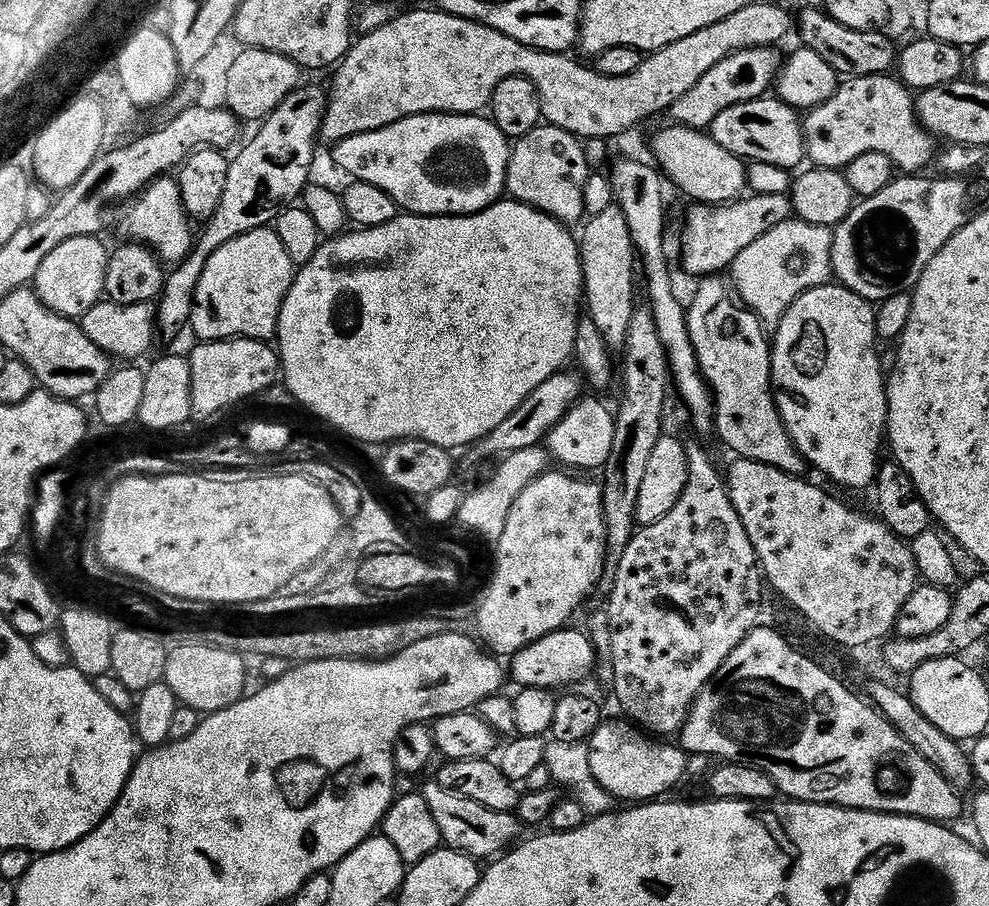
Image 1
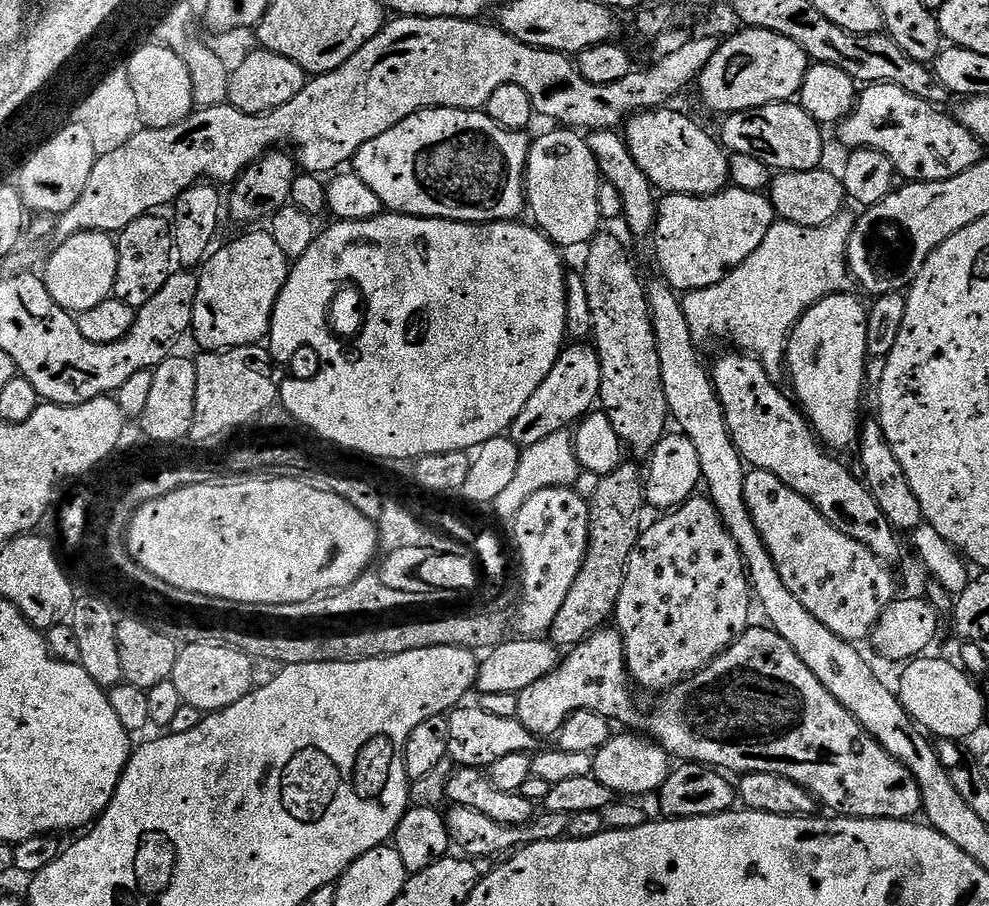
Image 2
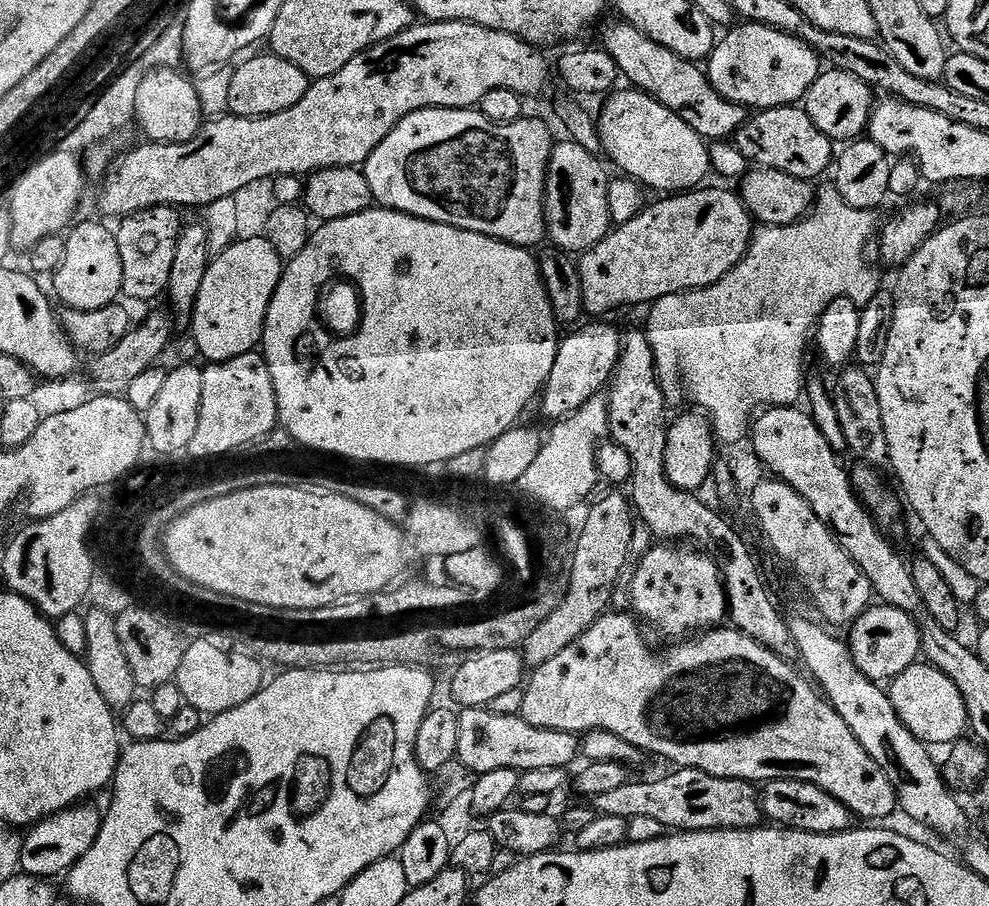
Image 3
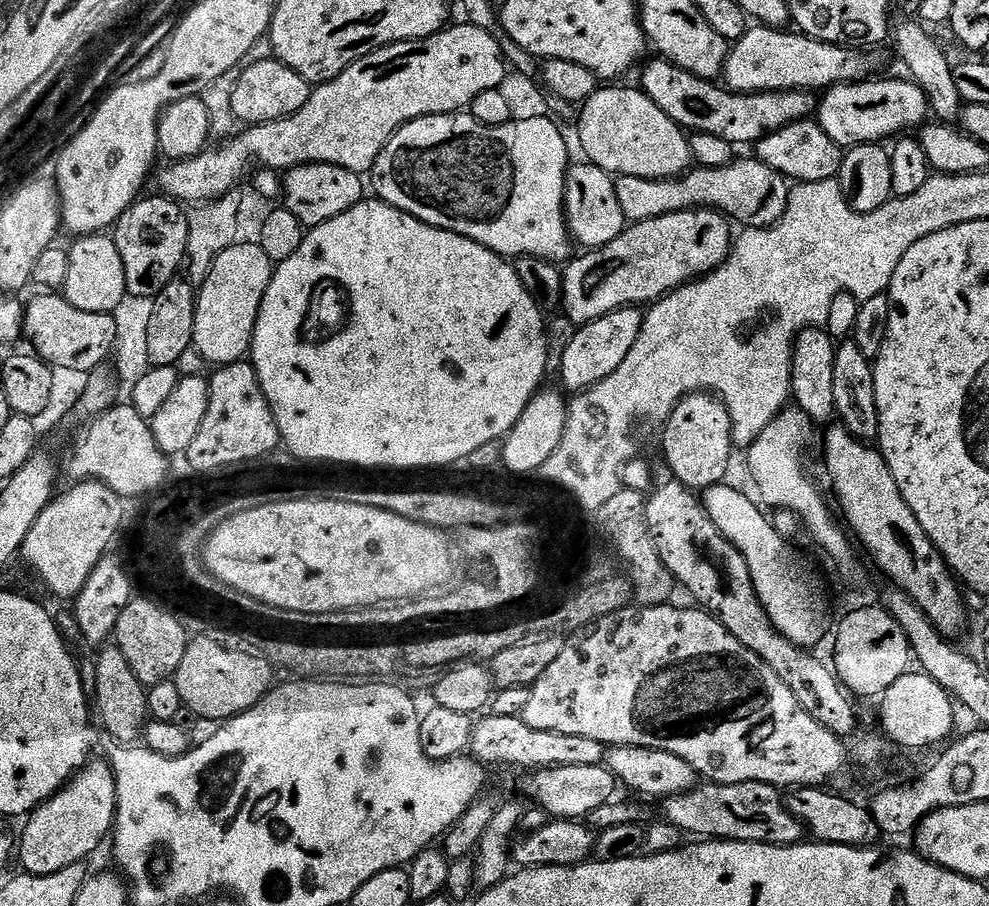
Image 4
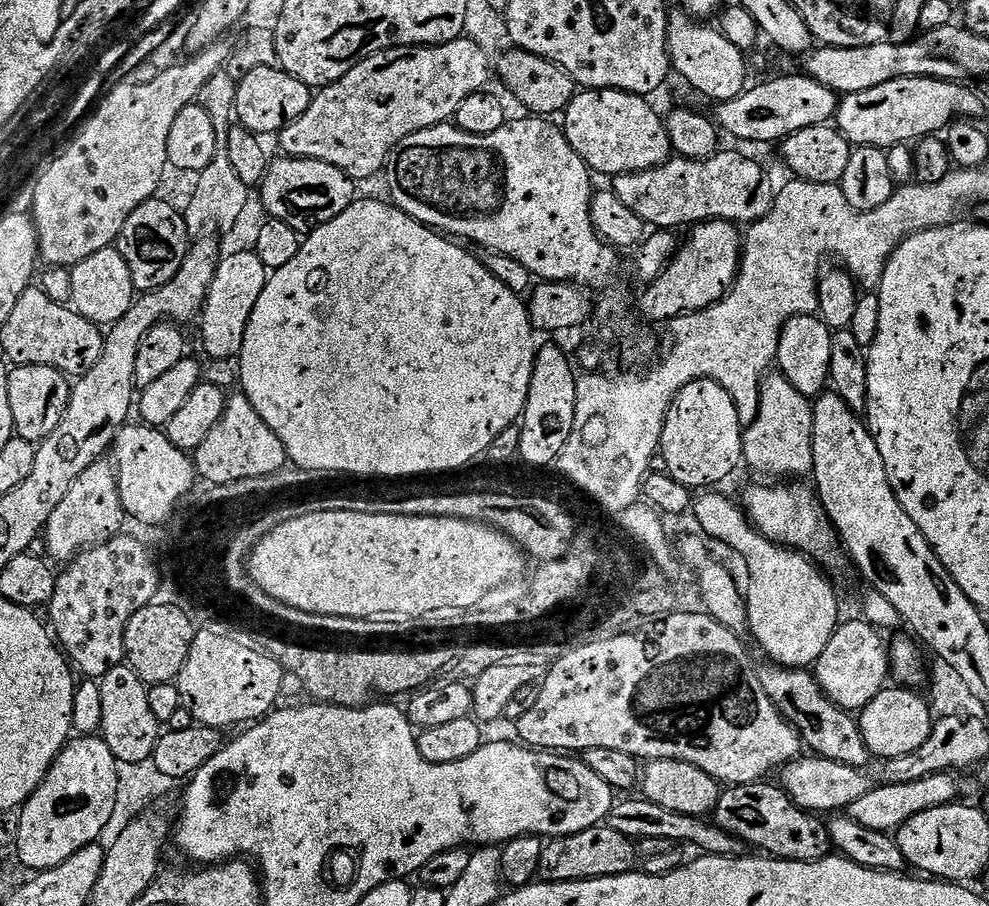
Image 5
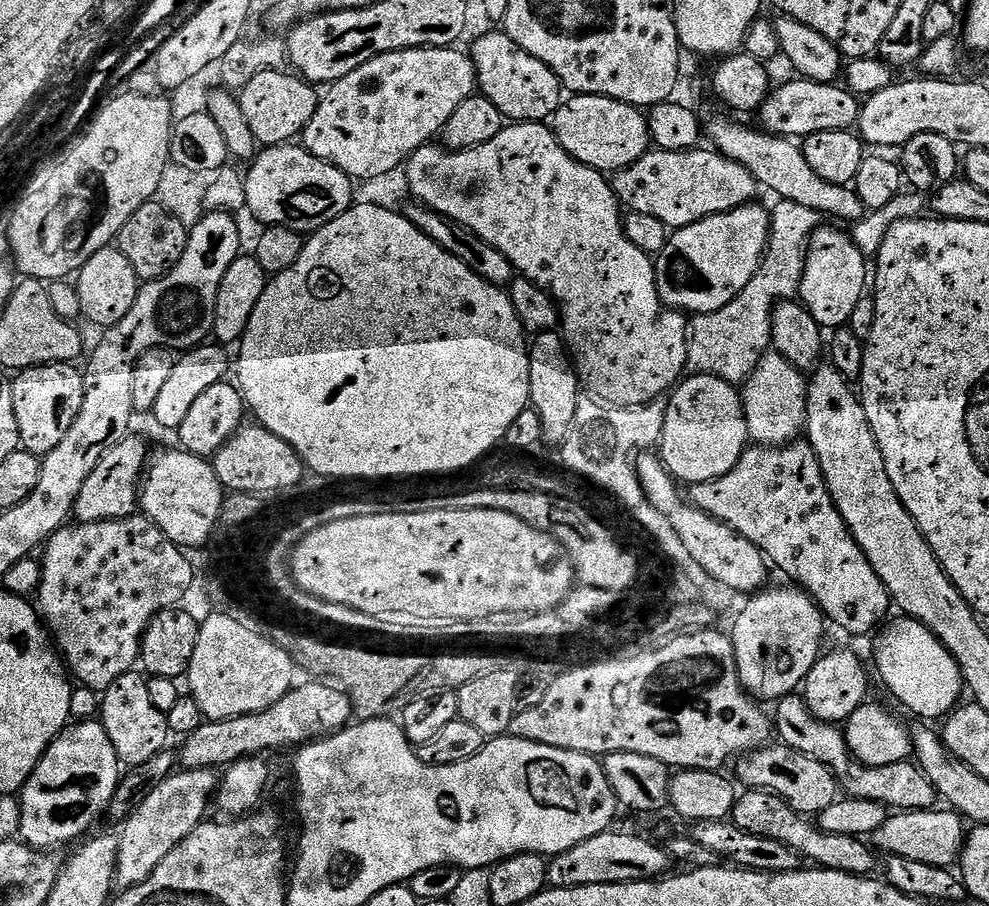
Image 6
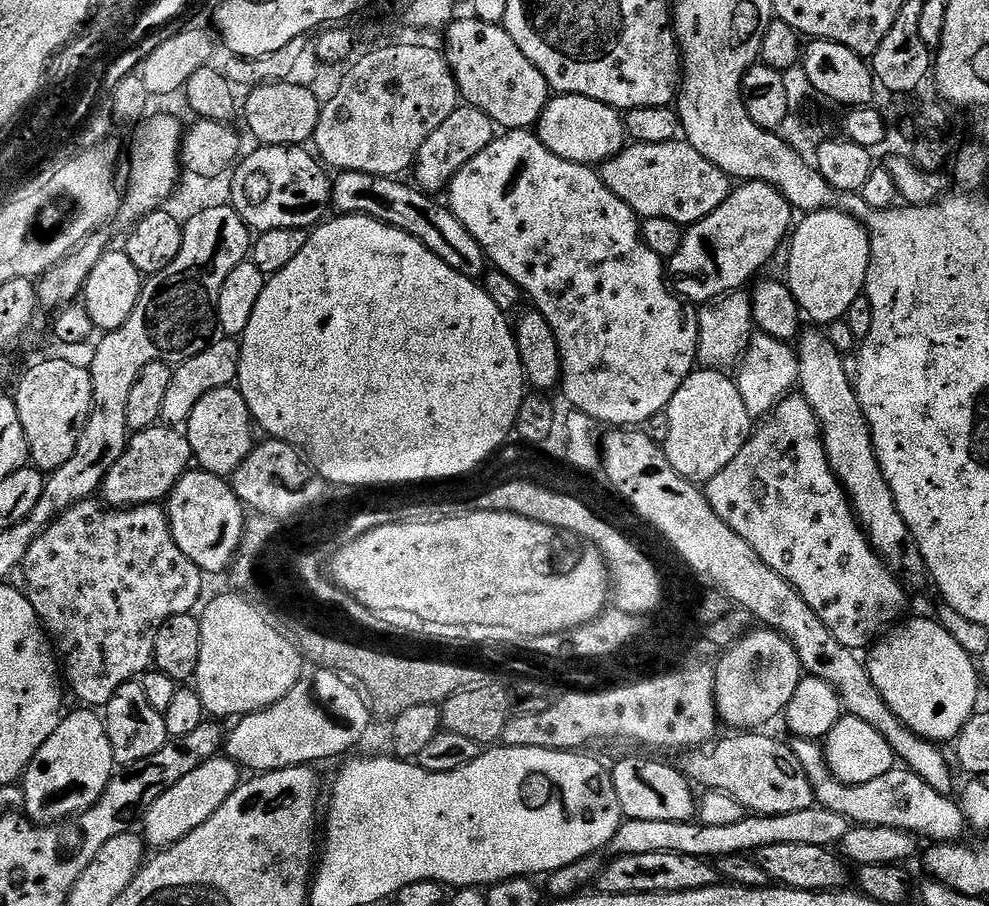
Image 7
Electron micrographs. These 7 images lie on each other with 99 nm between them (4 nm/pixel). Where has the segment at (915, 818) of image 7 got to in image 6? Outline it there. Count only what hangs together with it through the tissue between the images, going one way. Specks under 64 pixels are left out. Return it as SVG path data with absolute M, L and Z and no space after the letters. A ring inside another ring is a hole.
M793 694L783 696L775 701L774 732L787 748L798 750L826 766L836 776L837 785L844 788L849 797L854 800L869 800L878 802L889 810L901 812L919 812L933 807L938 797L934 786L924 776L924 771L915 763L903 760L894 766L881 768L866 768L856 763L848 755L848 743L843 731L835 724L823 724L806 706L803 695Z

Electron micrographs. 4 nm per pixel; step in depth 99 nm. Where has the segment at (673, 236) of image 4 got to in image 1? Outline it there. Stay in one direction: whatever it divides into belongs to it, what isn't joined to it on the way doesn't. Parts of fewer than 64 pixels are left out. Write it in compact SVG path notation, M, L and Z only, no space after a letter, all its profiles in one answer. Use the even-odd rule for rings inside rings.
M748 194L731 204L693 203L691 207L684 216L684 233L678 236L679 259L684 260L685 270L695 278L727 273L738 254L742 254L750 242L758 242L766 230L774 230L774 226L782 226L782 222L794 216L791 199L782 194Z

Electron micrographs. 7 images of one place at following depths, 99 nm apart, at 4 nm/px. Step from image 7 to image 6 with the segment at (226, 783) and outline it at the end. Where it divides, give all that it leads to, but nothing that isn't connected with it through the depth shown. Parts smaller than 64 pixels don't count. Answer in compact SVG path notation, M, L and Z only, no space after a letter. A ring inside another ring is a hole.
M185 768L173 771L172 775L154 786L132 809L132 815L123 821L124 829L118 832L120 845L116 855L115 887L120 890L136 888L199 824L205 823L208 803L213 803L218 791L218 776L210 768Z

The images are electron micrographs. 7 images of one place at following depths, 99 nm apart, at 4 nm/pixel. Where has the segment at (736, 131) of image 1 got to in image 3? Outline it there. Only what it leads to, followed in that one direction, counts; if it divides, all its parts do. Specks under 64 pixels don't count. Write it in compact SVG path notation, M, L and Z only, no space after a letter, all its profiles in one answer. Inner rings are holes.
M800 106L765 108L749 115L748 121L736 132L734 142L753 165L782 170L782 174L809 182L816 182L834 164L834 142L814 126Z

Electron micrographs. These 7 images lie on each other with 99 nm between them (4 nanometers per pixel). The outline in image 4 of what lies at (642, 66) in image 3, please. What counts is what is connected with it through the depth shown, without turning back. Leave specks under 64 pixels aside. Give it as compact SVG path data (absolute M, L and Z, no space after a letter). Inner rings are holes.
M649 59L643 65L645 68L638 81L639 87L651 98L654 106L662 110L662 114L666 114L675 124L692 134L706 132L714 134L716 138L726 138L726 142L733 146L752 146L757 140L774 130L780 130L782 126L809 119L818 108L817 97L808 90L734 92L719 83L690 74L670 60L655 59Z

